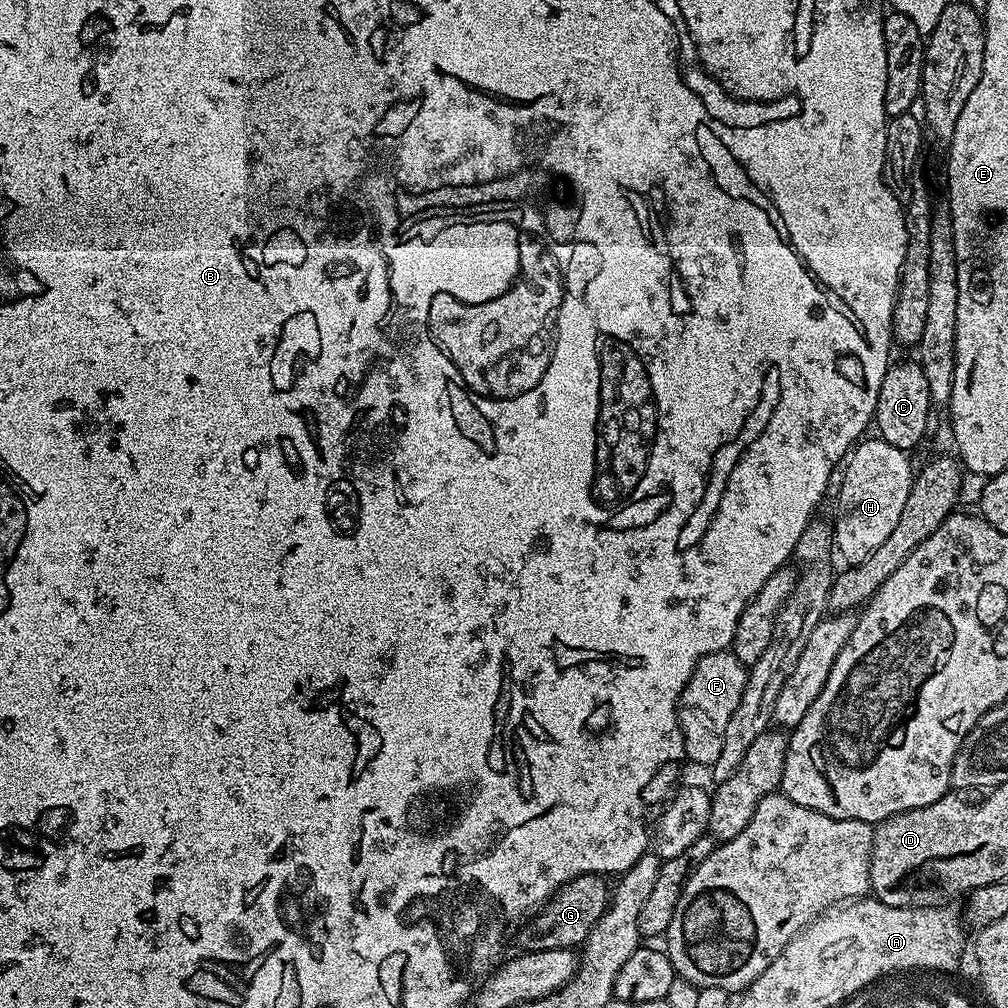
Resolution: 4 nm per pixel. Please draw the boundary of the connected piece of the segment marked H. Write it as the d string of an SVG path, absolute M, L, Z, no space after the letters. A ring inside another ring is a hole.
M864 438L853 447L846 463L843 465L844 481L840 484L840 513L834 520L834 548L849 565L855 566L894 531L898 526L898 517L906 506L906 498L910 498L914 464L908 461L909 453L898 446L890 446L890 442L879 438Z

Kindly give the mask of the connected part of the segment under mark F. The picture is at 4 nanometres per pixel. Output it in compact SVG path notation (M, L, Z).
M730 650L706 654L706 658L696 663L695 670L690 674L690 682L686 682L680 702L676 705L676 717L684 735L684 755L689 761L692 759L694 763L704 766L718 762L718 754L722 754L722 742L726 739L726 726L730 723L734 710L738 710L742 702L747 681L748 668L742 662L738 662L738 658Z

